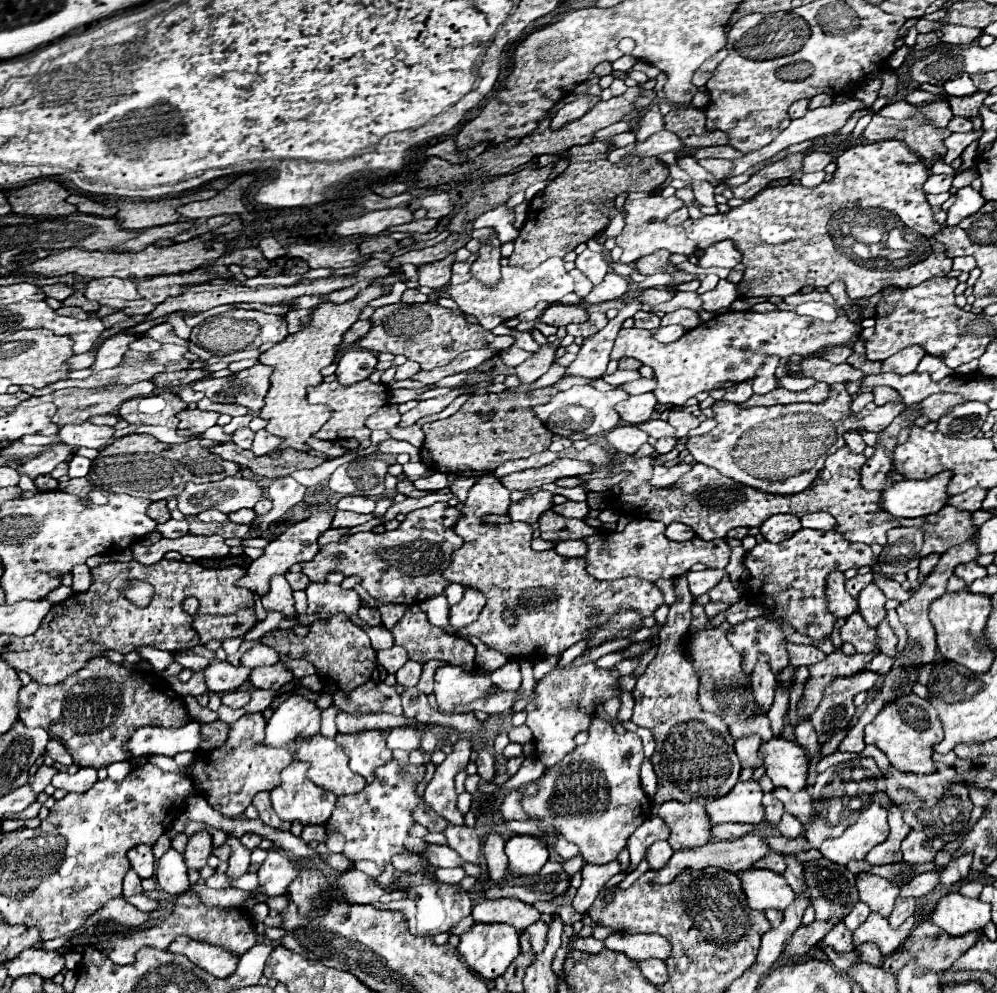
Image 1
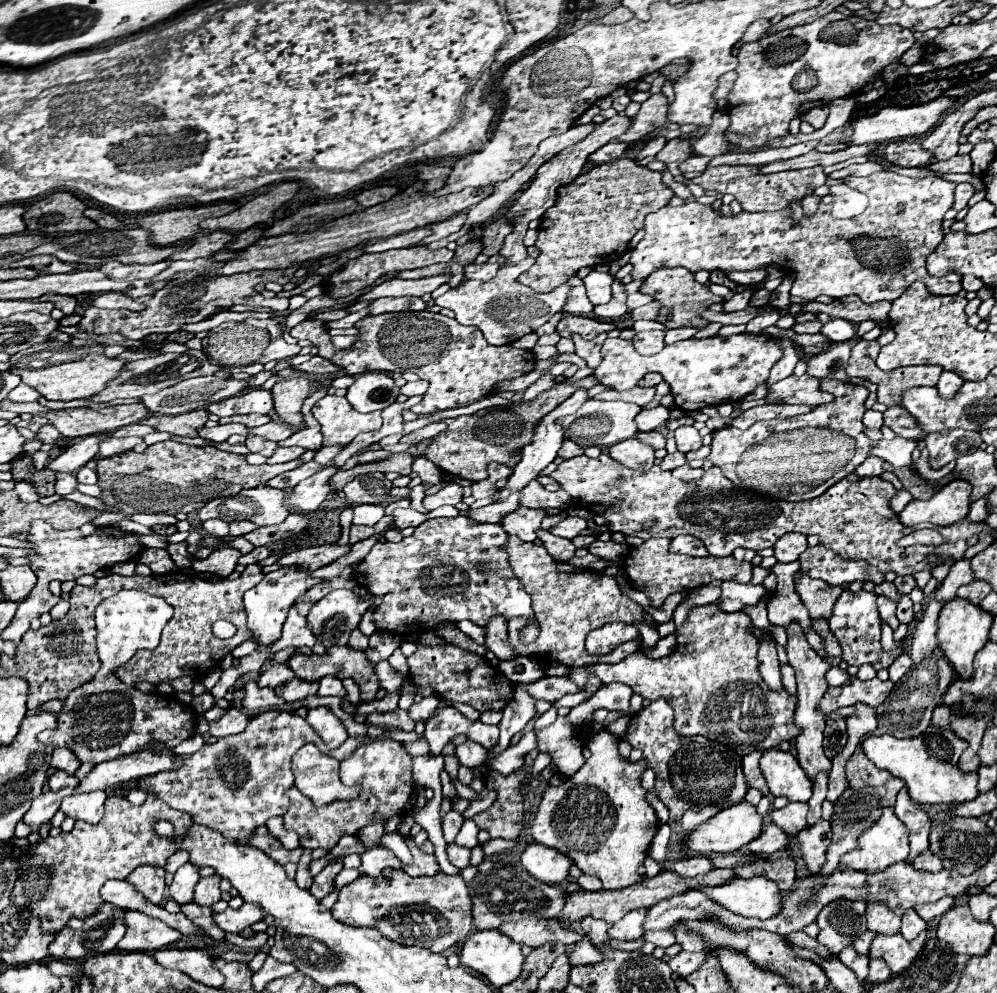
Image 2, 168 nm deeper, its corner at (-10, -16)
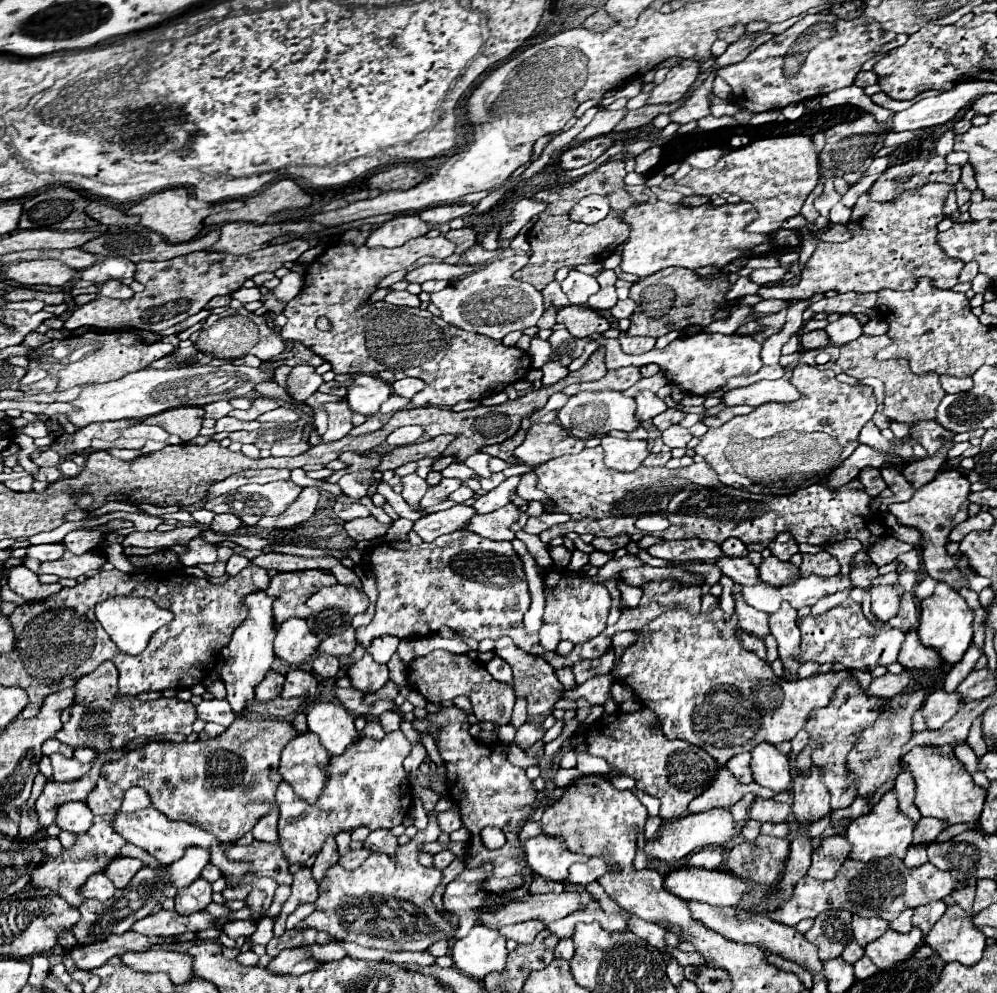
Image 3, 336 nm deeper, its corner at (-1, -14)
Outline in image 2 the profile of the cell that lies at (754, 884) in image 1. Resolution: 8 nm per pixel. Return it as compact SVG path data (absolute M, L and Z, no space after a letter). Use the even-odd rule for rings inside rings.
M750 878L750 880L730 880L720 888L700 888L718 904L726 906L730 912L752 916L760 920L774 918L782 912L782 896L774 880Z

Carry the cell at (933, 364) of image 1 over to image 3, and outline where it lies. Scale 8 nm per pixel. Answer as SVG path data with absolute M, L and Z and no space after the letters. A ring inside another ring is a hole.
M941 378L941 388L947 394L953 392L967 392L973 388L973 380L971 378Z

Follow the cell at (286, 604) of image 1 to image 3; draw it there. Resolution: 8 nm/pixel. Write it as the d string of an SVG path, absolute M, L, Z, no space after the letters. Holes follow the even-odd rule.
M291 618L277 628L275 654L291 666L303 666L317 654L319 644L321 640L311 634L305 620Z

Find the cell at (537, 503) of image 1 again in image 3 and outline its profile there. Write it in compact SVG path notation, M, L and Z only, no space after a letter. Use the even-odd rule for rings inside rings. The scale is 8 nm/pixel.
M509 502L491 514L473 516L467 522L465 530L475 532L475 534L489 538L489 540L513 540L515 534L509 530L509 526L517 520L517 516L519 516L517 506L513 502Z

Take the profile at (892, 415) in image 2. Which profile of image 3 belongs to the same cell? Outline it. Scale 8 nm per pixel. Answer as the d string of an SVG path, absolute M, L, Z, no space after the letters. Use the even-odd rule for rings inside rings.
M935 420L929 422L917 422L915 426L911 426L911 438L915 438L925 450L927 454L935 454L945 442L953 440L953 432L945 430L943 426L939 426Z

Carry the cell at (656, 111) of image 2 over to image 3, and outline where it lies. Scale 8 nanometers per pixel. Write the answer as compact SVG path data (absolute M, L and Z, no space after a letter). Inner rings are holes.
M683 60L679 66L673 66L665 82L655 86L655 90L651 92L649 104L669 104L679 100L695 82L699 68L701 68L701 62L697 60Z

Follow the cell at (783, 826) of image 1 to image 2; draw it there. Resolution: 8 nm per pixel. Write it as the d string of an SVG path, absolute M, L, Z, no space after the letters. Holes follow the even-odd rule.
M820 820L814 826L806 828L804 832L798 832L796 838L800 842L802 860L806 862L808 870L816 874L820 870L820 864L824 864L824 848L828 846L830 840L830 822Z

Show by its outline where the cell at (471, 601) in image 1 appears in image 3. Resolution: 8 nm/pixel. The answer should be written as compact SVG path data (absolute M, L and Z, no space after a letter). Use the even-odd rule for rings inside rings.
M501 638L497 642L497 648L495 648L495 654L501 656L511 668L513 668L513 676L515 676L515 694L517 698L525 696L527 698L527 704L529 704L529 716L543 716L547 714L549 710L553 710L555 702L561 700L561 694L563 694L563 684L557 680L555 676L555 670L539 656L533 656L533 654L527 654L525 650L517 648L513 644L511 638Z

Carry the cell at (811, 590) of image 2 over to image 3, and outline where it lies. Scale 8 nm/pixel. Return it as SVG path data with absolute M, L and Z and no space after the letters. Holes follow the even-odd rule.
M775 556L763 558L759 564L759 572L761 572L761 580L771 586L783 586L799 578L797 566L793 566L791 562L781 562Z

